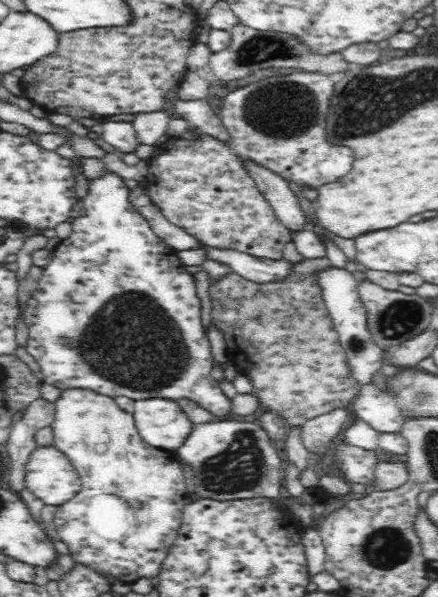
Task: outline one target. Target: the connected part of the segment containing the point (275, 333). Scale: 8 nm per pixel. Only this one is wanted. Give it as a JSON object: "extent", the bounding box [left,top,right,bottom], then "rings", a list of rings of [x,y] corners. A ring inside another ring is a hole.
{"extent":[207,256,360,425],"rings":[[[326,256],[316,258],[304,258],[297,263],[288,263],[287,273],[281,278],[275,278],[274,281],[266,282],[254,282],[241,277],[235,273],[229,271],[218,276],[211,276],[207,281],[207,297],[211,301],[211,311],[209,311],[209,325],[223,337],[225,341],[225,351],[227,352],[227,361],[235,365],[235,373],[239,374],[239,377],[247,377],[247,385],[251,385],[251,395],[257,397],[259,403],[263,403],[268,410],[276,412],[288,423],[303,425],[306,421],[313,419],[314,417],[326,414],[334,407],[343,406],[347,407],[350,403],[350,399],[355,395],[355,392],[359,389],[360,384],[351,379],[348,375],[348,367],[346,366],[345,354],[343,354],[343,348],[337,343],[337,337],[335,337],[335,330],[332,328],[331,318],[328,316],[328,309],[324,304],[322,296],[322,286],[319,285],[318,278],[323,271],[329,271],[332,269],[331,262]]]}

